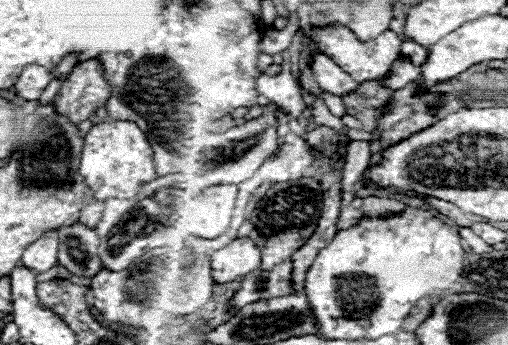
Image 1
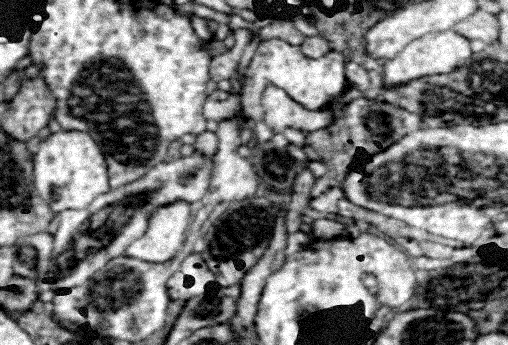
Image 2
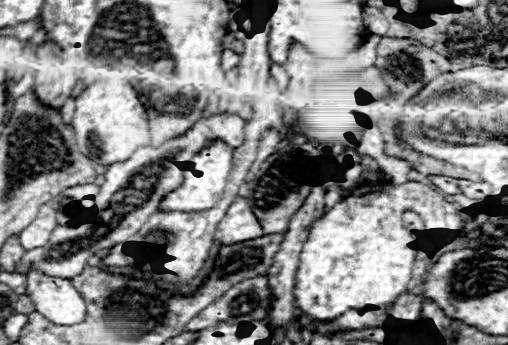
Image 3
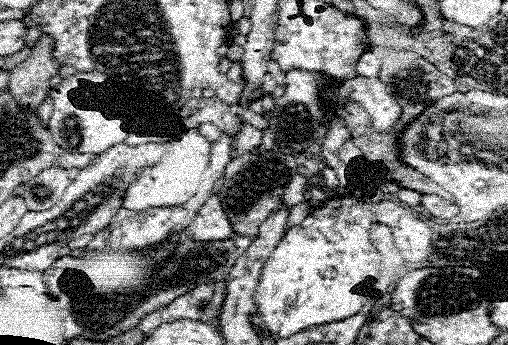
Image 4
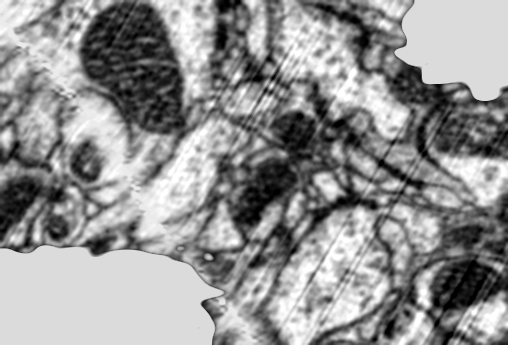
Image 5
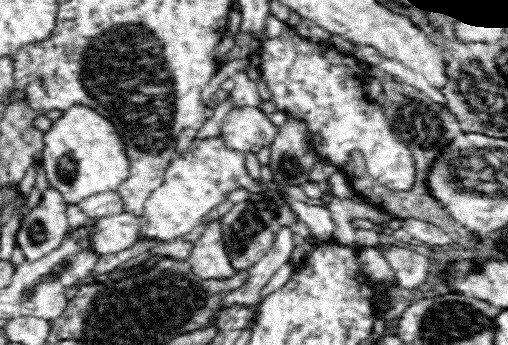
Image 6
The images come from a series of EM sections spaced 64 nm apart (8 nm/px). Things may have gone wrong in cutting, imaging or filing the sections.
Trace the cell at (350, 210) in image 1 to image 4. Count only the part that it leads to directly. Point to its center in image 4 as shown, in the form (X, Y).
(304, 209)

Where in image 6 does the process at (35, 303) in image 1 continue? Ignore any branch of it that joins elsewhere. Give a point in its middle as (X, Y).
(30, 331)

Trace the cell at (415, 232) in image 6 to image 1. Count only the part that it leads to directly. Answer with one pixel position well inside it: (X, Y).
(489, 234)

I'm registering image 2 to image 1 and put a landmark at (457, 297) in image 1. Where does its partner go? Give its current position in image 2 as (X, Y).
(410, 316)

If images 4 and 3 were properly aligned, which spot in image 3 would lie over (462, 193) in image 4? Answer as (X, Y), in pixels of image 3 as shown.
(489, 171)

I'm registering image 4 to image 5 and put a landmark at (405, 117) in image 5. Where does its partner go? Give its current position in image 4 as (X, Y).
(403, 120)

